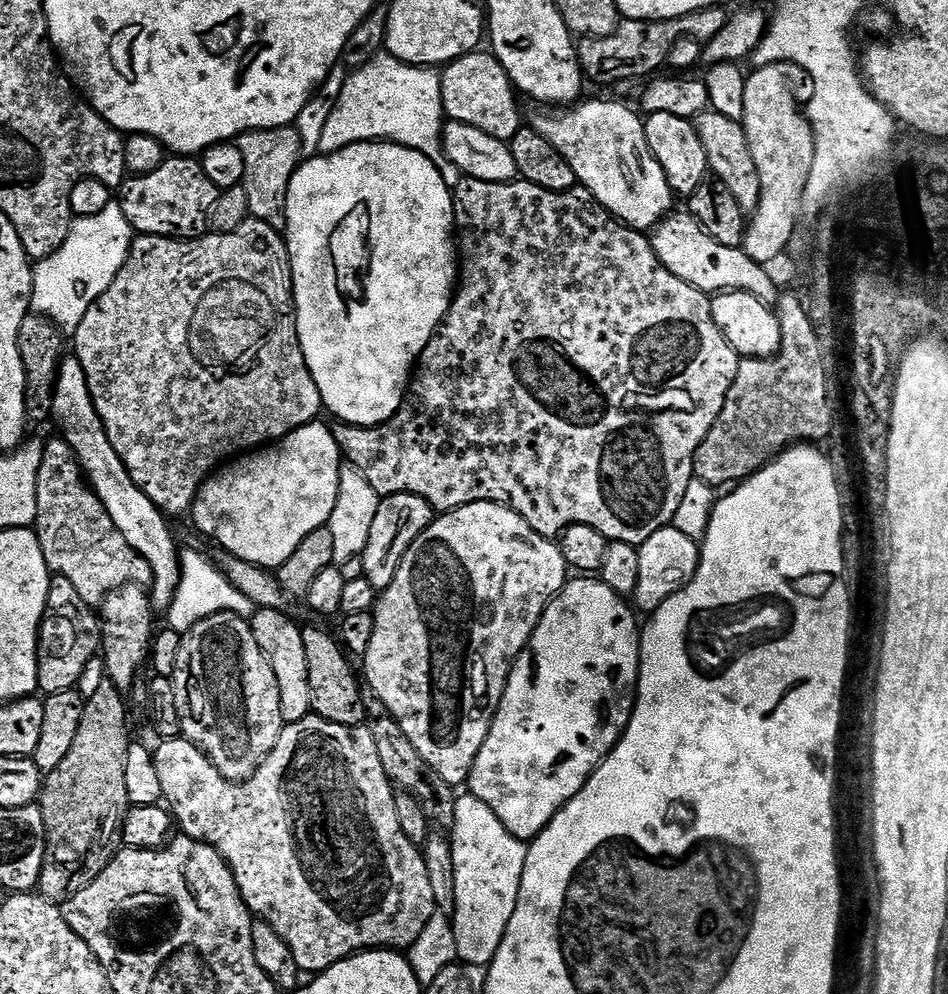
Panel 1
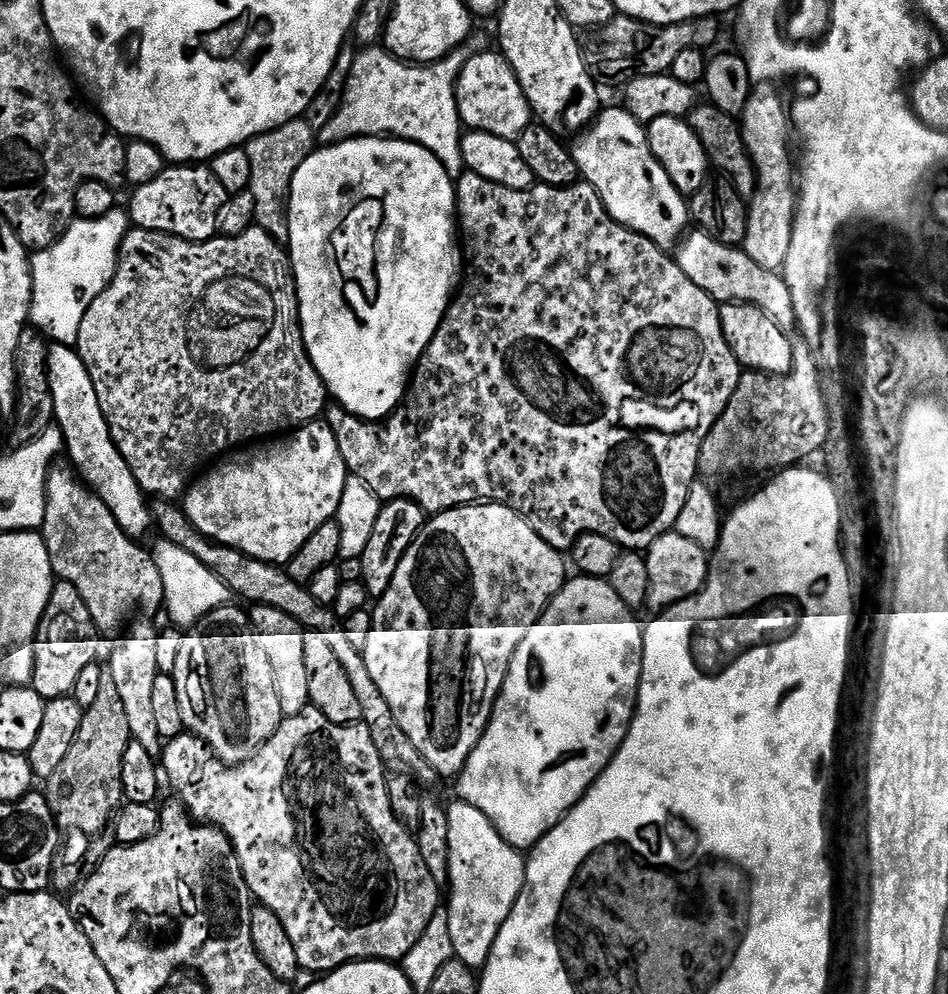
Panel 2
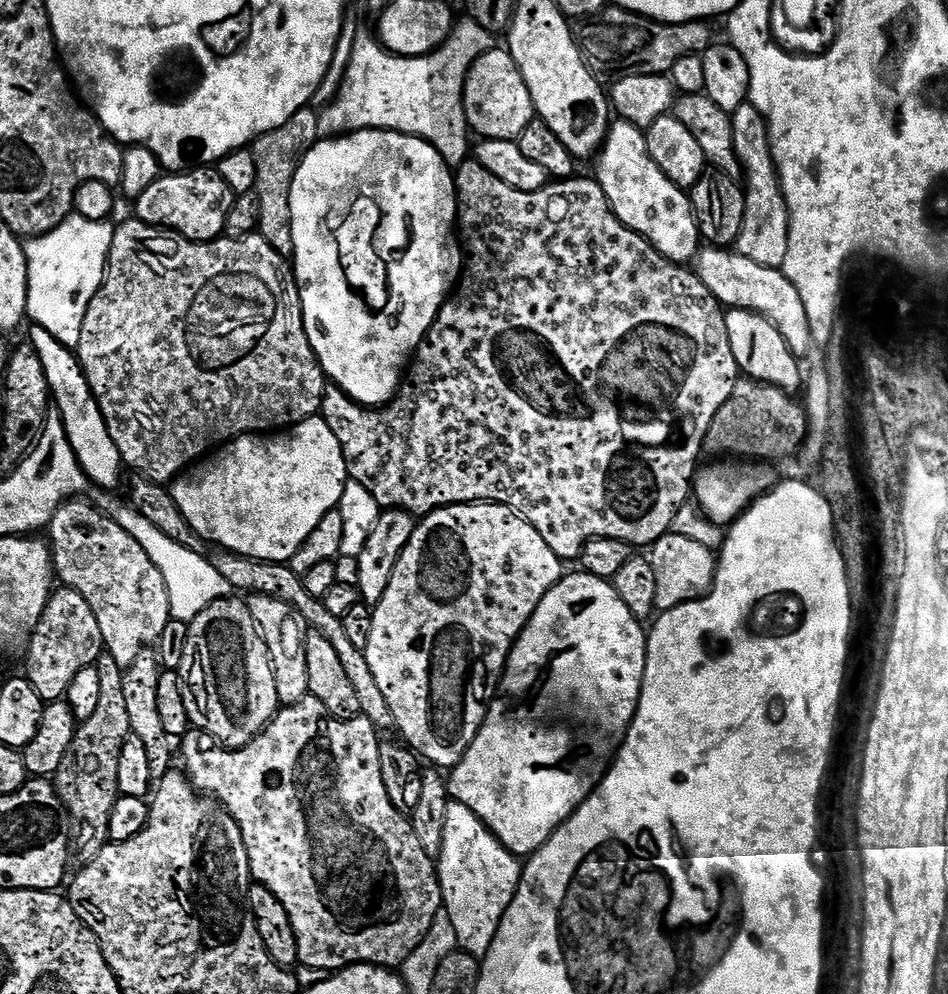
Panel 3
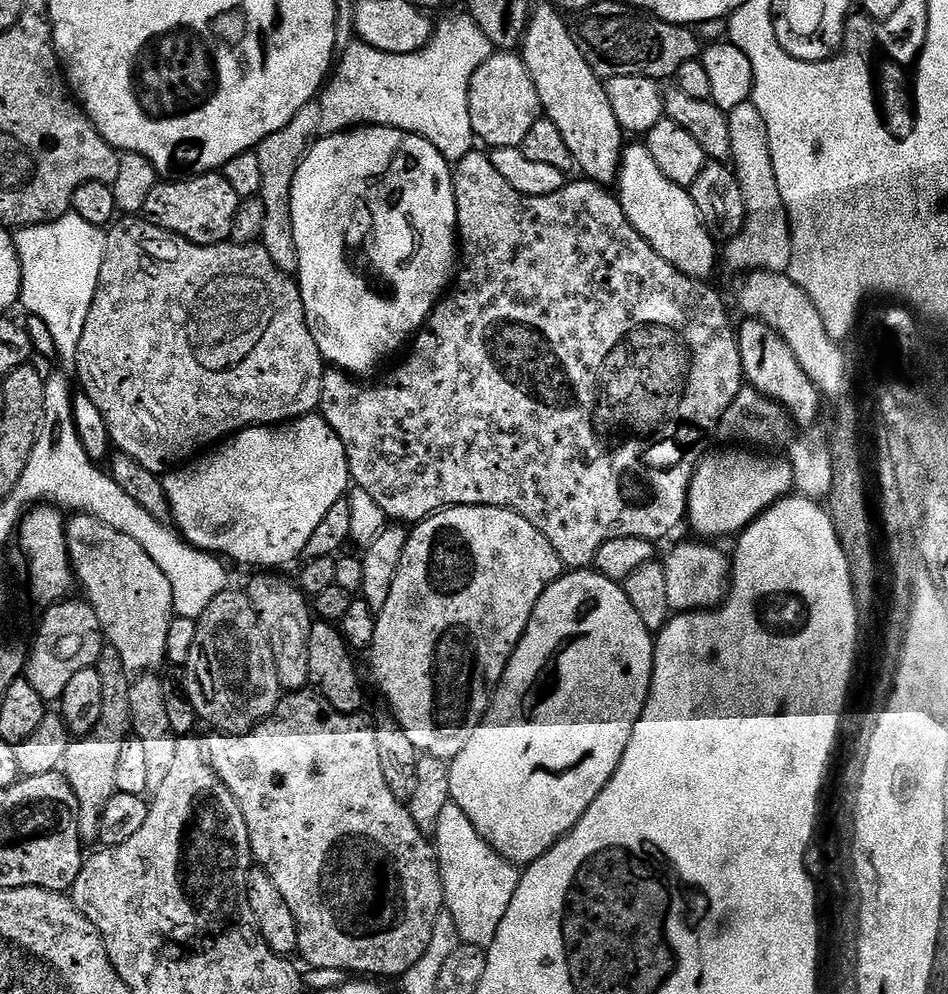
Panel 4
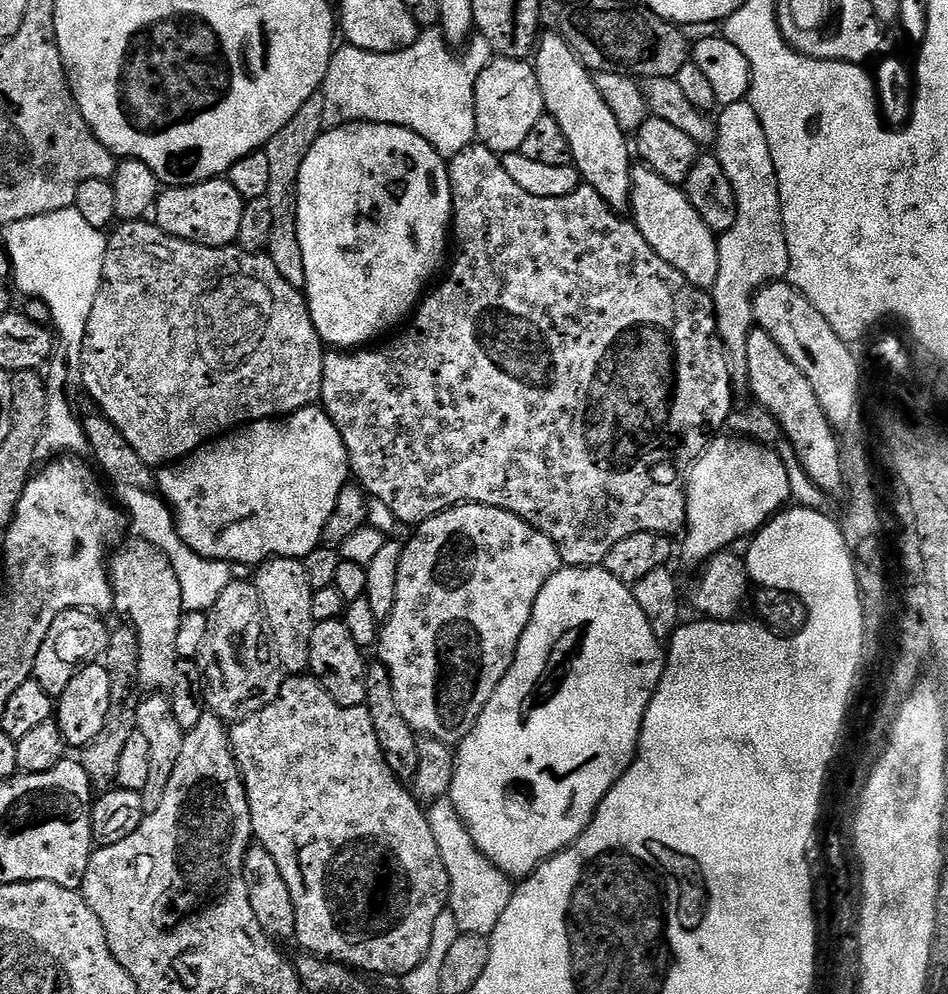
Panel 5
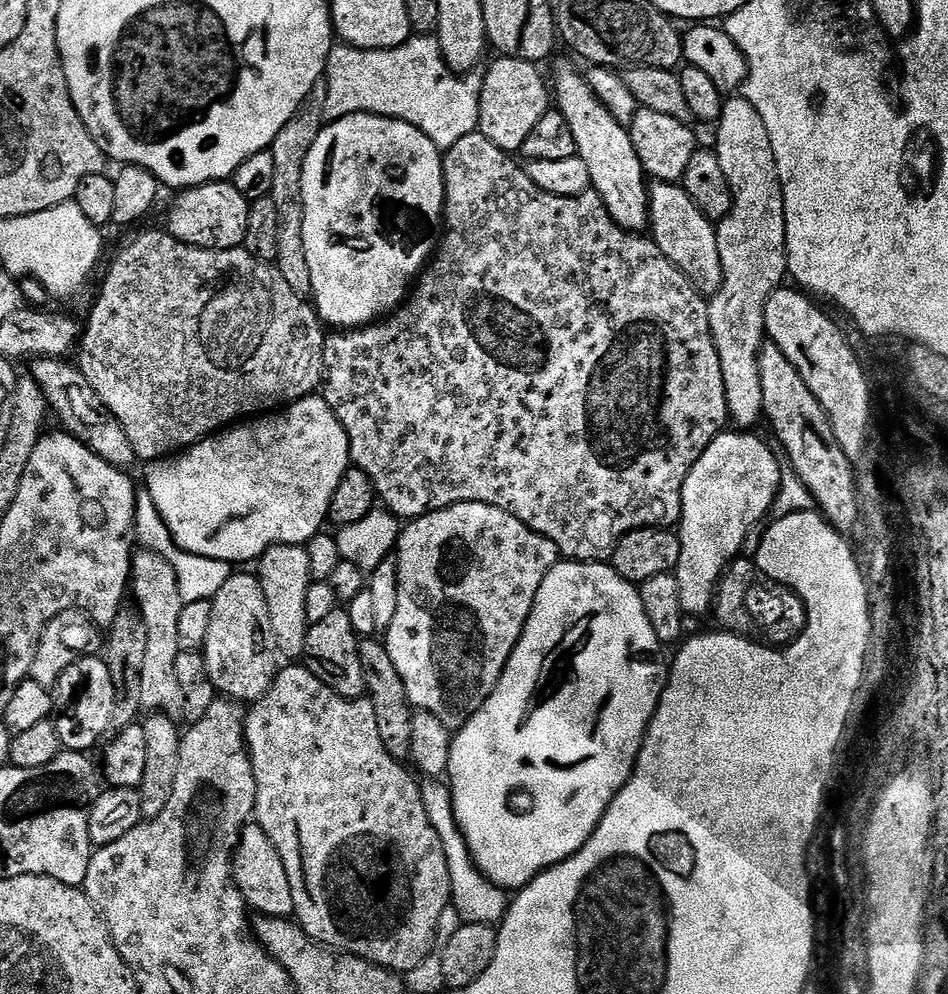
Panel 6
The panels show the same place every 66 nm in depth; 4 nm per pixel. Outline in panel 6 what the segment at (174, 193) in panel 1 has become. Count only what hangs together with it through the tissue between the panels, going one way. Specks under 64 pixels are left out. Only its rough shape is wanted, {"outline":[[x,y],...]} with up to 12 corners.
{"outline":[[228,180],[185,188],[166,230],[202,250],[243,245],[249,201]]}

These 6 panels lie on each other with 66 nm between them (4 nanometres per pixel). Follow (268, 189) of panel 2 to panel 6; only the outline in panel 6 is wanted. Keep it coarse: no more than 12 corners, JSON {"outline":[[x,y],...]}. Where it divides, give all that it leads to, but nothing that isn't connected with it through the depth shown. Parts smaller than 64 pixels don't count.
{"outline":[[326,86],[278,130],[272,201],[275,265],[294,294],[312,294],[302,242],[302,170],[324,129]]}

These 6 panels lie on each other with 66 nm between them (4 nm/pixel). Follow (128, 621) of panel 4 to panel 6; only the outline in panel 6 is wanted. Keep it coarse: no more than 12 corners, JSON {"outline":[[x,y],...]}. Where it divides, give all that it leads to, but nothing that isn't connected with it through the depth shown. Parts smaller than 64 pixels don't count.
{"outline":[[132,557],[130,596],[146,622],[142,709],[180,712],[174,671],[178,574]]}

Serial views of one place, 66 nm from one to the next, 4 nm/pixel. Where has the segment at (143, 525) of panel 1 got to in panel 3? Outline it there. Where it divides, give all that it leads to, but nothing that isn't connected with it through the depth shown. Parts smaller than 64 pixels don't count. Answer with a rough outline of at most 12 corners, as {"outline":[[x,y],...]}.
{"outline":[[31,325],[80,468],[112,492],[124,463],[79,357]]}

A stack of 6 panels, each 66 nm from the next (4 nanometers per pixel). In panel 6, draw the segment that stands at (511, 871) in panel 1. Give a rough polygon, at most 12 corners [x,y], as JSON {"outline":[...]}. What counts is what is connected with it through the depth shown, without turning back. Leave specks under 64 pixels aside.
{"outline":[[443,779],[420,784],[465,924],[499,925],[510,896],[478,870]]}

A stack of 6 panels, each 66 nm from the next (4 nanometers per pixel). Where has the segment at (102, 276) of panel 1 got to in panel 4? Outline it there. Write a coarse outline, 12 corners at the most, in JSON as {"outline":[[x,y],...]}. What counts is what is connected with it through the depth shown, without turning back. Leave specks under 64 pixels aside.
{"outline":[[69,214],[15,233],[19,303],[75,353],[105,233]]}

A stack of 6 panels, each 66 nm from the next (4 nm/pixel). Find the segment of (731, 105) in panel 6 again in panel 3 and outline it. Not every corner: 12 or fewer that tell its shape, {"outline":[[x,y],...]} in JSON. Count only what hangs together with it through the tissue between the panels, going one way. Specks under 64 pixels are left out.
{"outline":[[751,102],[731,113],[746,183],[735,251],[783,269],[788,207],[768,124]]}

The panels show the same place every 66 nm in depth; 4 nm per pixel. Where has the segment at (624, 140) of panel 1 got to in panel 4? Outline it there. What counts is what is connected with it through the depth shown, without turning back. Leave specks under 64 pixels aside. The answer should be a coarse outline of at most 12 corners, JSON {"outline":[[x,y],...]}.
{"outline":[[647,143],[620,158],[630,226],[684,276],[707,281],[718,244],[689,189]]}

